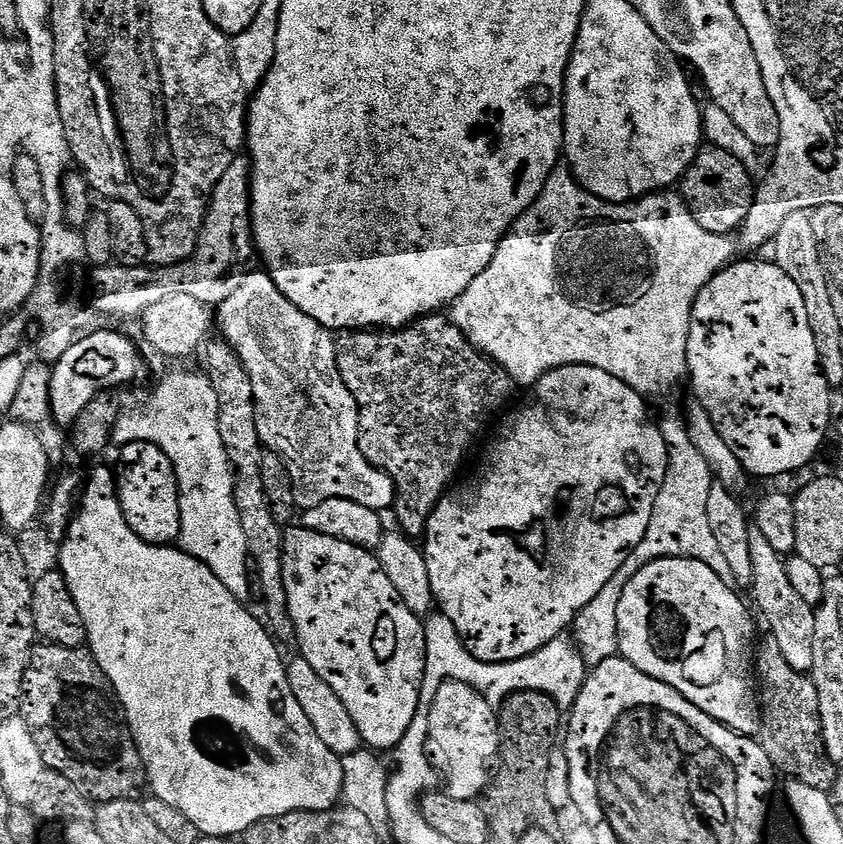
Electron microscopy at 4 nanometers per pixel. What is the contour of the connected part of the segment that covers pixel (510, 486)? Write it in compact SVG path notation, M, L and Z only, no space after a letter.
M567 364L561 368L555 368L550 370L543 376L537 384L531 385L530 391L532 392L528 396L528 401L513 414L509 420L501 419L500 433L496 436L496 445L492 448L492 453L489 454L488 460L492 464L484 464L480 468L480 477L476 480L476 489L473 492L455 492L455 490L449 491L442 497L436 504L436 509L428 515L428 524L424 527L424 535L422 537L422 551L424 554L424 561L426 566L430 570L430 586L435 593L440 592L441 598L445 599L447 606L449 607L450 614L458 624L462 626L462 635L466 637L466 644L474 658L481 660L484 663L509 663L511 660L524 659L527 656L534 655L538 649L546 646L551 637L563 636L571 629L573 622L576 620L576 613L578 613L581 607L590 602L594 602L597 591L603 587L605 581L612 579L612 575L618 574L618 570L622 563L622 558L627 557L629 551L633 548L637 548L642 542L644 535L646 534L648 527L652 522L652 515L654 514L654 506L656 505L656 499L660 493L660 487L664 484L664 477L661 469L648 469L644 468L644 464L640 461L640 455L643 452L649 452L650 455L661 455L662 452L662 437L659 427L655 423L648 424L648 408L646 405L645 397L636 392L626 382L622 382L622 378L614 378L614 374L606 374L606 370L601 368L595 368L594 366L586 366L585 364Z

